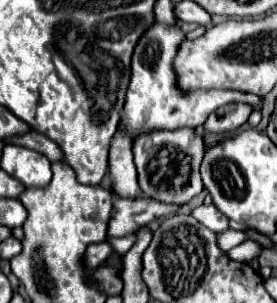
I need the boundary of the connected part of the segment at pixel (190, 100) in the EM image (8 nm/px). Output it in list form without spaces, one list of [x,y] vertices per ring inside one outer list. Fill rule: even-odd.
[[[152,23],[148,31],[140,37],[140,43],[136,45],[136,51],[132,53],[132,79],[126,93],[126,105],[122,111],[122,121],[128,125],[126,129],[130,135],[138,135],[142,131],[154,131],[154,129],[178,129],[178,127],[198,127],[206,121],[206,117],[216,111],[222,105],[242,101],[256,105],[260,97],[240,93],[240,91],[180,91],[176,83],[176,73],[172,73],[172,63],[176,57],[176,51],[180,49],[180,43],[186,39],[182,29],[174,25],[164,23]]]

